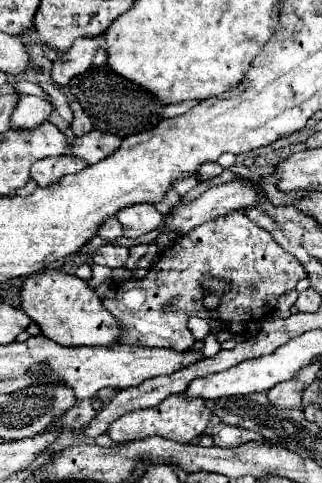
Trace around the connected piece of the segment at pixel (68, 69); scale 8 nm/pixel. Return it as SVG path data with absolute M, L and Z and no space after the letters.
M96 35L96 37L82 37L76 39L72 49L66 51L62 57L58 57L54 61L54 69L52 69L52 79L60 85L68 85L68 81L74 75L84 73L86 69L90 69L94 53L106 43L106 35Z

